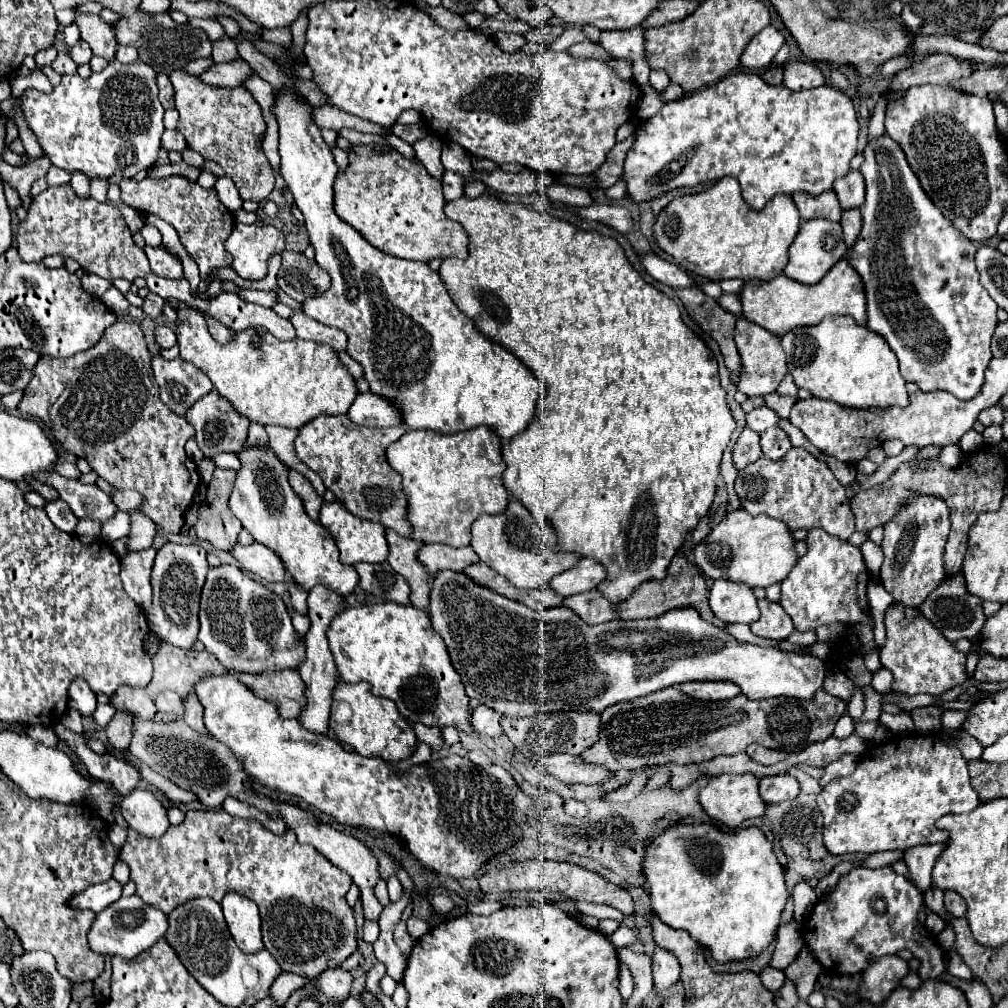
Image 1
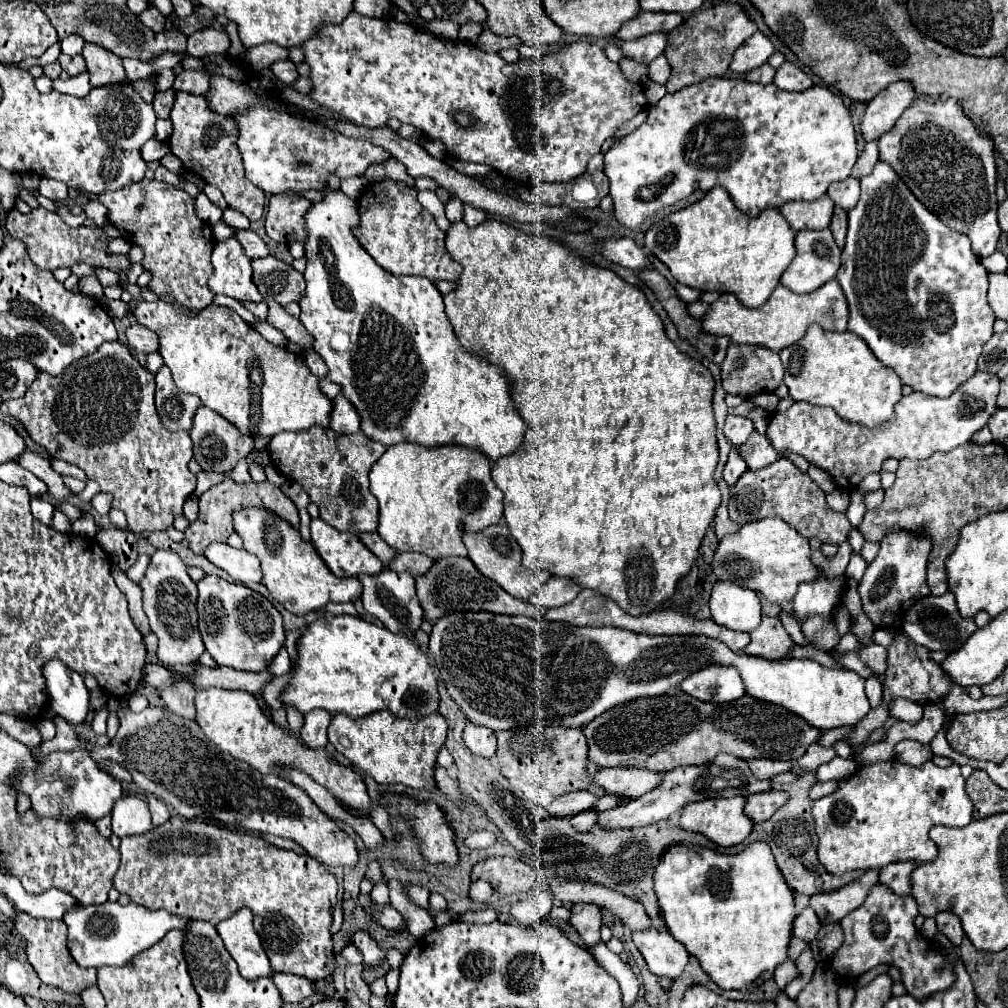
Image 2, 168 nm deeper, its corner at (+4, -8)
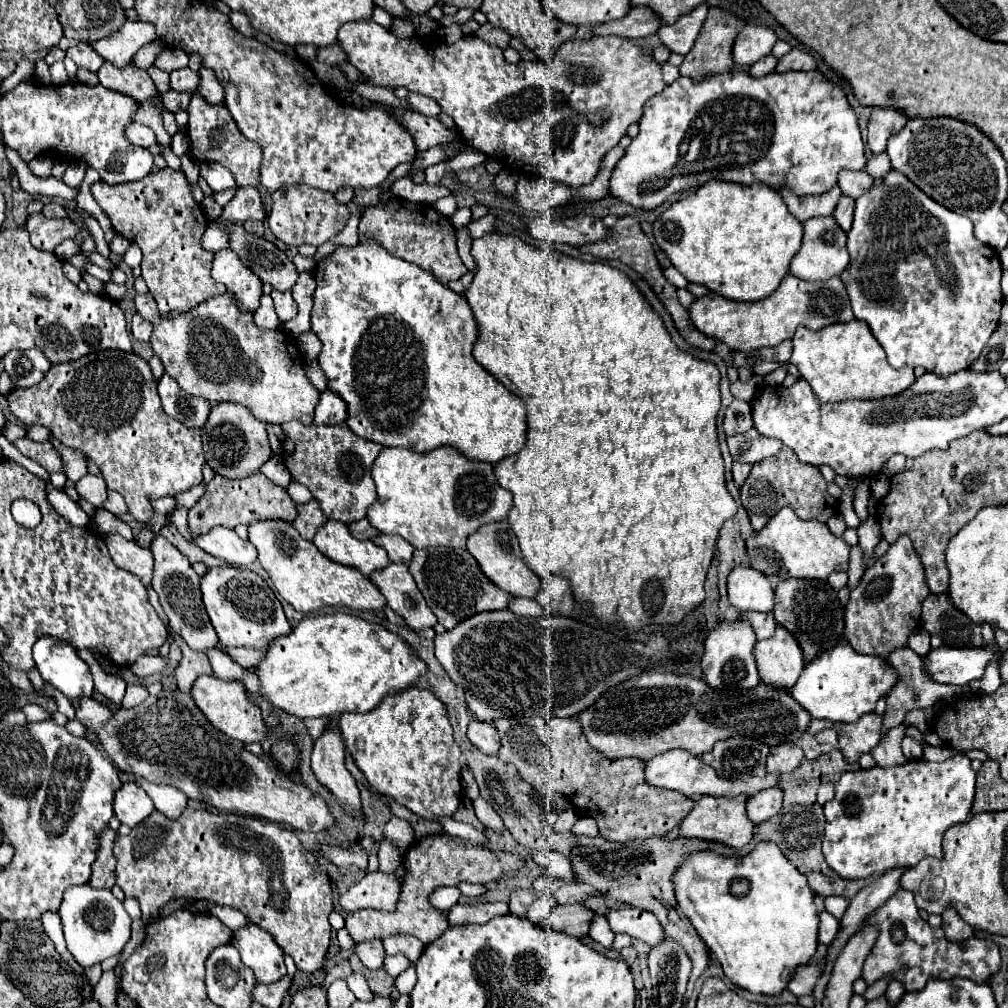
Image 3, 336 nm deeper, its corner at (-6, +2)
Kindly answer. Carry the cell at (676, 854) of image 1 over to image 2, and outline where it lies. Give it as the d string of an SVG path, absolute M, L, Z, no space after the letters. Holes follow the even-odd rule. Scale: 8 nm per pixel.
M762 841L750 843L738 855L722 855L712 849L692 849L686 845L670 847L654 873L654 891L668 931L694 955L702 969L720 989L754 991L774 969L788 959L792 939L794 891L786 885L770 847Z

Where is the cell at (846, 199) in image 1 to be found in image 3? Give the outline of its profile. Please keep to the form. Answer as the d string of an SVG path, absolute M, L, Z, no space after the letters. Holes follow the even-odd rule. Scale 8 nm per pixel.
M840 171L838 175L838 185L842 189L844 195L852 197L852 199L858 199L860 195L864 195L870 187L872 187L874 179L866 173L866 171Z

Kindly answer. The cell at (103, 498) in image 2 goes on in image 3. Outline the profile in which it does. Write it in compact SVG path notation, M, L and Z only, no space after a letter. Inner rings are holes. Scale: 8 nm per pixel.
M86 475L76 483L76 491L80 497L90 501L94 507L102 507L108 497L108 485L102 475Z

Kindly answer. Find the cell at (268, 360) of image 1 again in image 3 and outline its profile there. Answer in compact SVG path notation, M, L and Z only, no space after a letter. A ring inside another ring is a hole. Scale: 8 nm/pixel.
M150 293L134 297L136 311L154 325L152 333L152 349L166 367L166 373L178 381L178 385L198 397L208 399L210 403L234 401L250 409L250 413L262 423L286 423L290 419L300 419L304 425L312 425L312 411L316 409L316 399L320 399L320 391L306 377L306 363L298 351L294 339L288 339L280 329L262 329L254 323L254 317L248 311L240 311L236 299L232 295L222 293L212 299L206 299L196 309L182 313L178 317L162 317L156 301Z

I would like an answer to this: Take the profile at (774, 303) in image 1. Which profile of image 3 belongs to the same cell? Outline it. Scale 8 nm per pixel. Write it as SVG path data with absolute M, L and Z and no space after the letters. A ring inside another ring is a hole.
M790 273L782 279L780 287L762 301L730 301L712 291L706 297L696 299L688 311L698 331L738 351L776 347L784 339L792 339L798 325L804 325L808 329L822 329L832 323L848 323L854 319L846 287L838 277L832 277L826 283L806 283Z

